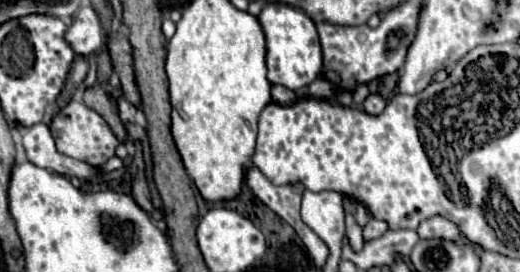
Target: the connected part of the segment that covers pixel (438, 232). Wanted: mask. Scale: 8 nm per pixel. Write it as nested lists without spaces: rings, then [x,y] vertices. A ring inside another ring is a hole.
[[[433,216],[433,218],[425,220],[425,222],[417,228],[417,232],[419,232],[419,236],[421,236],[423,240],[431,240],[431,238],[447,238],[447,240],[451,240],[451,242],[461,240],[459,228],[457,228],[453,222],[441,218],[441,216]]]

